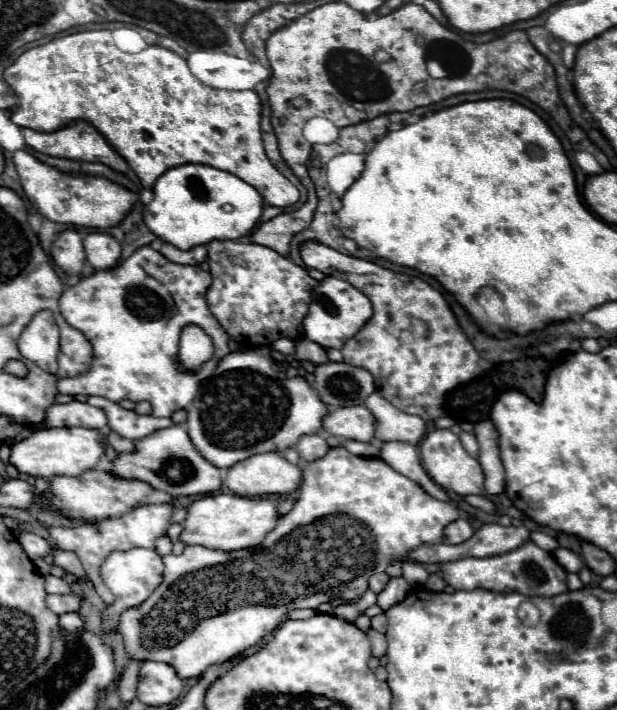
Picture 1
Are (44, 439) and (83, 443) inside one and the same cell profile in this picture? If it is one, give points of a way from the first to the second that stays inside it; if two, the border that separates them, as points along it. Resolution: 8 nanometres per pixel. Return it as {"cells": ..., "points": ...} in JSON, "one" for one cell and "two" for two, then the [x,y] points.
{"cells":"one","points":[[64,440]]}

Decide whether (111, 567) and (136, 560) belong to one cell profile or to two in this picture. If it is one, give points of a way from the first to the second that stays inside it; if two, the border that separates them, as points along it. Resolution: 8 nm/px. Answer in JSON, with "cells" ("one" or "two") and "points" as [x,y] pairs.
{"cells":"one","points":[[122,569]]}

